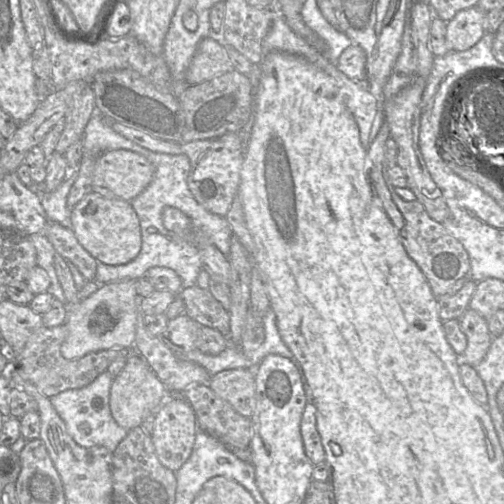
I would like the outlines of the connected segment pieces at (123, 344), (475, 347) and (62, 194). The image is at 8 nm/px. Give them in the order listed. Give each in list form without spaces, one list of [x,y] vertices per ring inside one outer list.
[[[121,280],[99,284],[99,288],[75,305],[66,305],[68,334],[61,346],[61,355],[67,360],[81,358],[88,353],[113,348],[134,348],[139,302],[136,280]]]
[[[467,309],[457,320],[467,338],[467,347],[459,355],[459,361],[462,364],[475,366],[486,356],[494,337],[489,331],[487,320],[472,309]]]
[[[79,169],[71,170],[70,178],[64,179],[56,190],[49,193],[40,193],[42,206],[49,219],[69,229],[72,229],[72,222],[67,199],[71,187],[78,178],[78,171]]]

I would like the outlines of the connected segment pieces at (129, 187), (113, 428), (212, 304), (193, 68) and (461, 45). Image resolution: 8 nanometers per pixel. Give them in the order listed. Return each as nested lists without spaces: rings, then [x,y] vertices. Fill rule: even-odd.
[[[108,150],[95,162],[92,191],[107,198],[132,201],[152,181],[153,165],[130,150]]]
[[[103,372],[87,386],[66,390],[49,398],[50,403],[65,423],[69,435],[81,447],[105,447],[112,452],[129,432],[116,423],[110,412],[109,397],[113,379],[110,373]],[[83,423],[88,424],[88,433],[80,429]]]
[[[196,285],[183,288],[178,297],[184,301],[185,314],[200,325],[217,329],[228,338],[230,334],[230,314],[213,296],[208,288]]]
[[[204,38],[186,71],[188,85],[200,84],[219,75],[235,70],[224,44],[212,38]]]
[[[474,6],[459,11],[448,21],[446,44],[450,52],[468,50],[480,41],[486,34],[483,28],[486,13]]]

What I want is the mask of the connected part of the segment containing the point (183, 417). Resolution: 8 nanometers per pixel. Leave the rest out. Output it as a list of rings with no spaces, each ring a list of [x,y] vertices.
[[[170,395],[155,412],[150,435],[160,463],[176,472],[192,453],[198,422],[191,405],[181,396]]]

